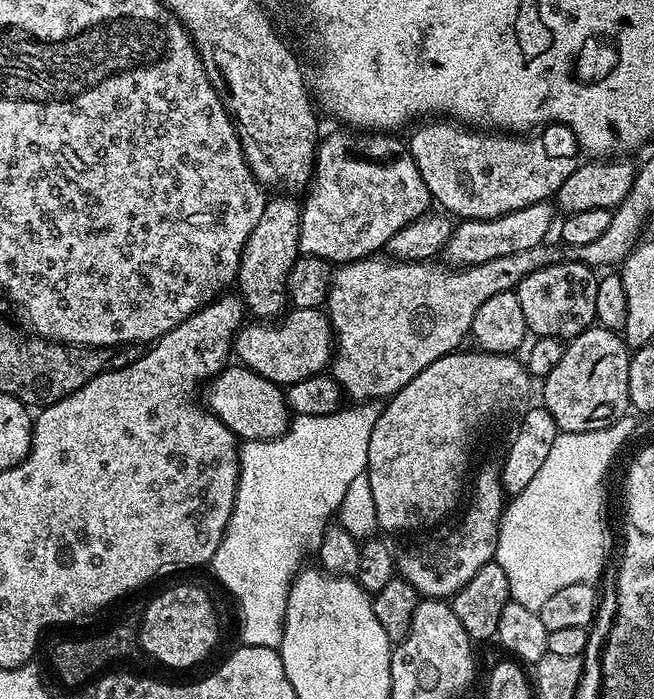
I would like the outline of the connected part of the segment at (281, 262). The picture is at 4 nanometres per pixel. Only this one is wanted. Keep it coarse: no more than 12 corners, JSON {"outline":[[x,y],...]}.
{"outline":[[265,199],[238,269],[258,320],[288,304],[300,250],[299,199]]}

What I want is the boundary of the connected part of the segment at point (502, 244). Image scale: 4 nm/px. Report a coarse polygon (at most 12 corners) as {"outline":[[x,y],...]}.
{"outline":[[551,203],[489,220],[461,219],[446,256],[456,266],[547,241]]}

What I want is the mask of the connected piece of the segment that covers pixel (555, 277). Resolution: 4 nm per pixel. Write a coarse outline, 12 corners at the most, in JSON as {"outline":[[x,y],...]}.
{"outline":[[579,258],[514,291],[533,337],[567,342],[596,324],[598,276]]}

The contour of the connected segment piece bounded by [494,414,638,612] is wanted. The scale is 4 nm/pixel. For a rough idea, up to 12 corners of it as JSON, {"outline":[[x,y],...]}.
{"outline":[[635,415],[560,432],[507,501],[494,562],[520,604],[595,585],[600,478]]}

